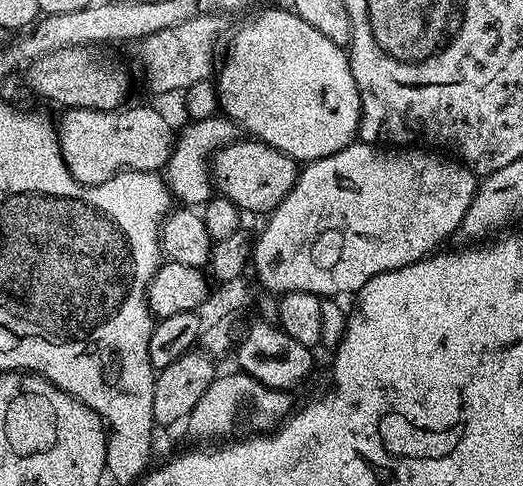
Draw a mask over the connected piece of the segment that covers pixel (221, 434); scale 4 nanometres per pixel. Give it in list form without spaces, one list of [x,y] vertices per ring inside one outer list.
[[[245,374],[237,375],[219,375],[212,386],[204,390],[204,398],[200,398],[200,402],[196,402],[196,406],[190,411],[188,425],[190,424],[190,432],[196,439],[226,442],[233,437],[230,435],[234,431],[242,432],[238,434],[270,434],[291,415],[289,391],[266,388],[256,378]]]

